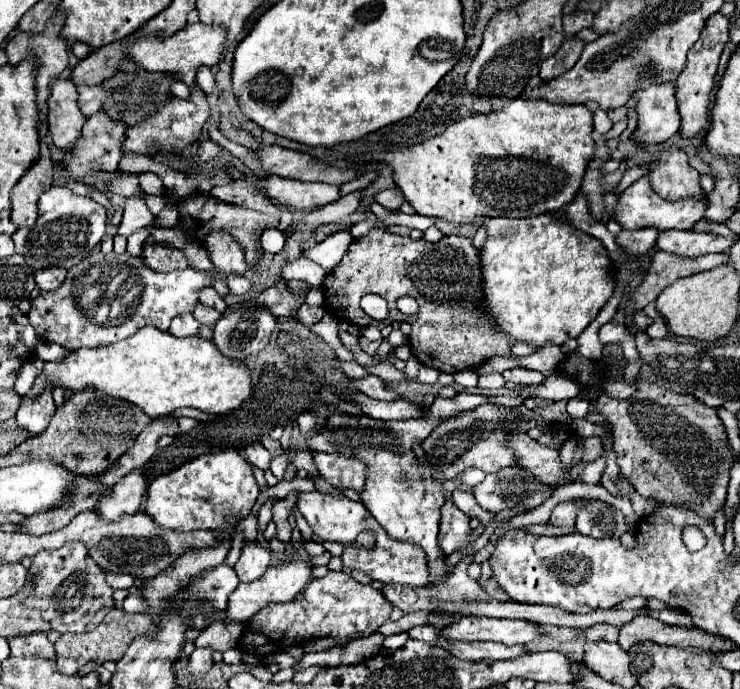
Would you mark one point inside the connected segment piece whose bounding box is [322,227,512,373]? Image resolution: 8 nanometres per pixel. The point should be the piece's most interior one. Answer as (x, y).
(451, 334)

